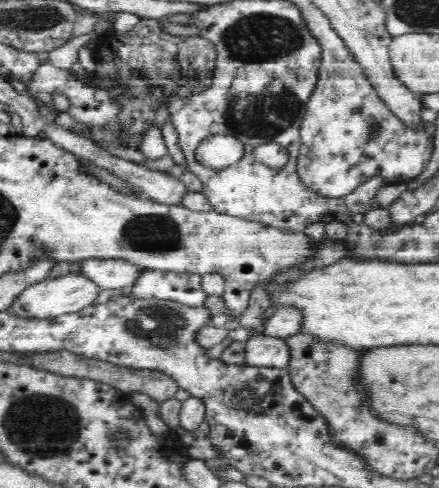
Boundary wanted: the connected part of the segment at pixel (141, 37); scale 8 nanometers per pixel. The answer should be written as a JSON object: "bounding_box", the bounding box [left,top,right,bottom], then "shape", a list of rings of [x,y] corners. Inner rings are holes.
{"bounding_box":[51,17,217,152],"shape":[[[142,17],[138,24],[130,30],[126,30],[126,32],[118,32],[118,30],[112,29],[92,37],[91,54],[94,56],[96,70],[93,72],[92,78],[88,80],[92,83],[88,86],[104,91],[108,95],[111,103],[117,108],[113,120],[96,127],[96,125],[81,121],[67,110],[54,112],[51,116],[53,121],[60,128],[74,135],[93,141],[95,146],[104,152],[108,152],[108,148],[140,150],[142,142],[146,138],[146,132],[154,128],[156,114],[162,108],[169,108],[172,100],[188,99],[189,96],[198,96],[206,91],[212,83],[216,68],[217,52],[212,41],[200,34],[196,36],[174,36],[174,34],[166,32],[165,21],[169,22],[168,20]],[[156,88],[162,90],[162,96],[152,94],[152,90],[156,90]]]}

